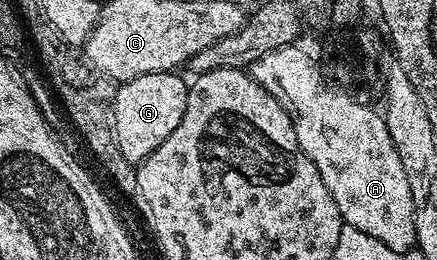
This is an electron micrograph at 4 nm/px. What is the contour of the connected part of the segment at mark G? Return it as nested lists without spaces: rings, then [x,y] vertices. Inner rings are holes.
[[[164,70],[147,76],[135,76],[135,80],[120,83],[112,95],[113,140],[123,159],[132,164],[145,161],[183,120],[187,108],[189,88],[180,73]]]

